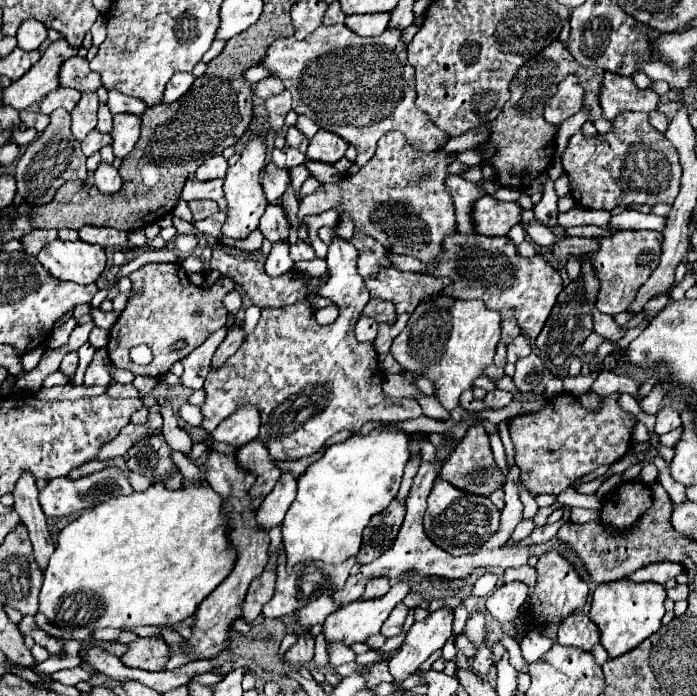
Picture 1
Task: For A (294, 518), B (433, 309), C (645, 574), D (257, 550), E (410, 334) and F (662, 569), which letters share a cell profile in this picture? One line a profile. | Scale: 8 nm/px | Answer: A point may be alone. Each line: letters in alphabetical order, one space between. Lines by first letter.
A
B E
C F
D

